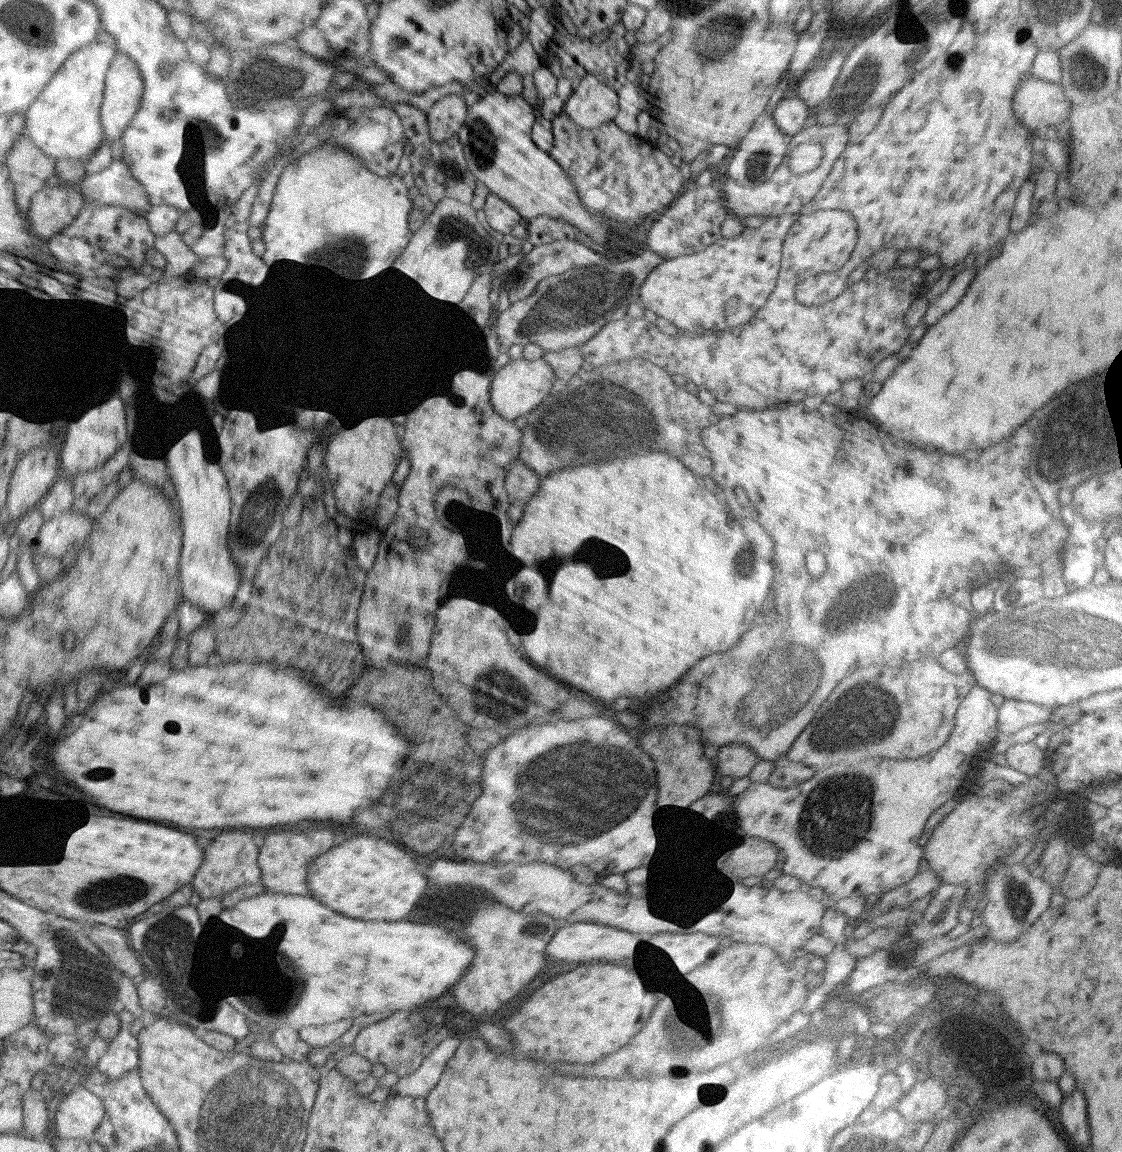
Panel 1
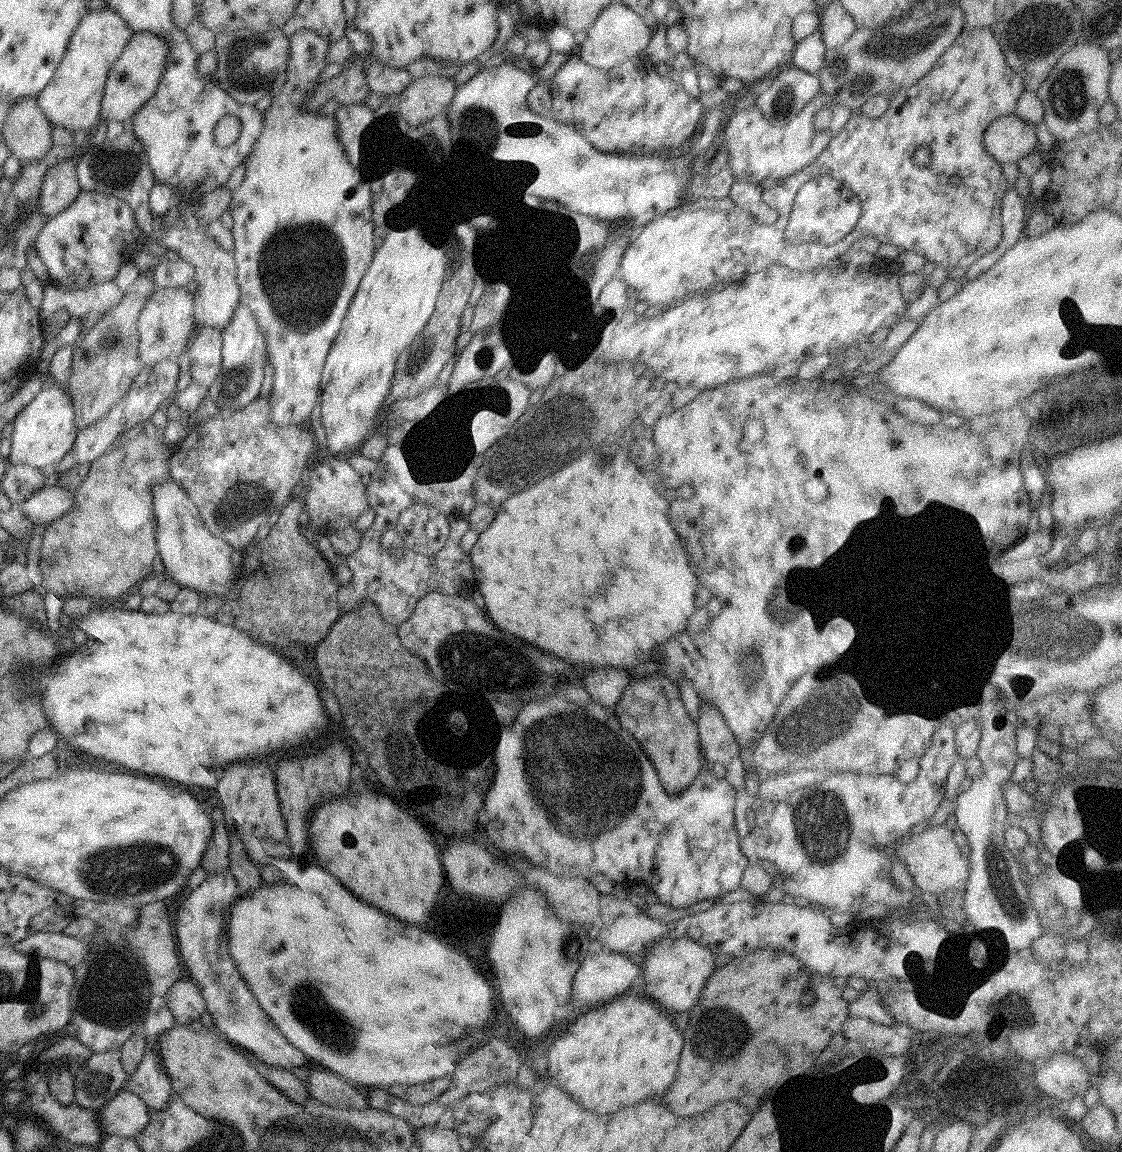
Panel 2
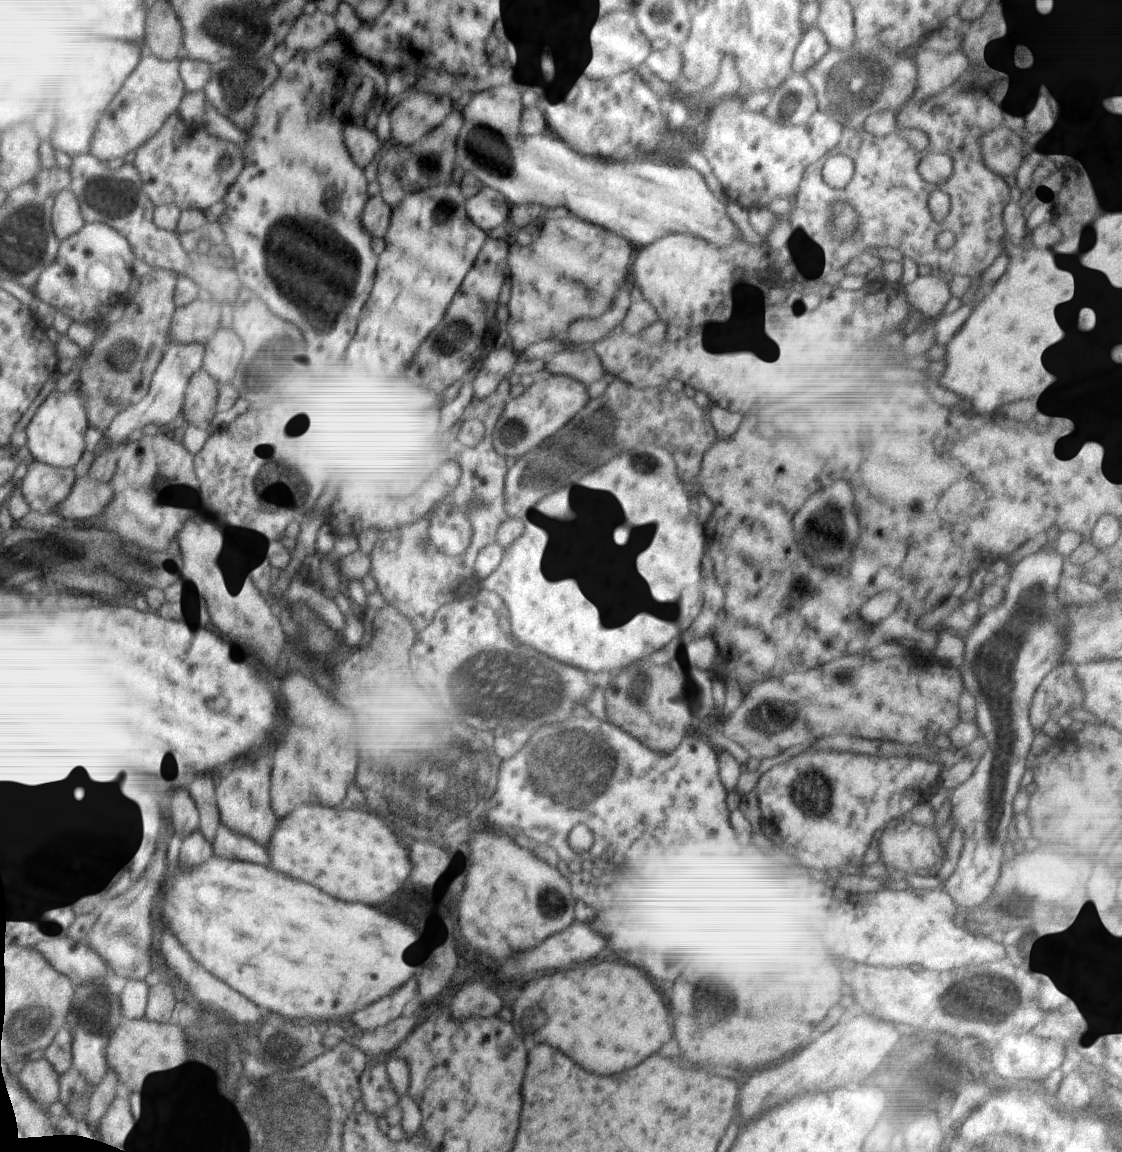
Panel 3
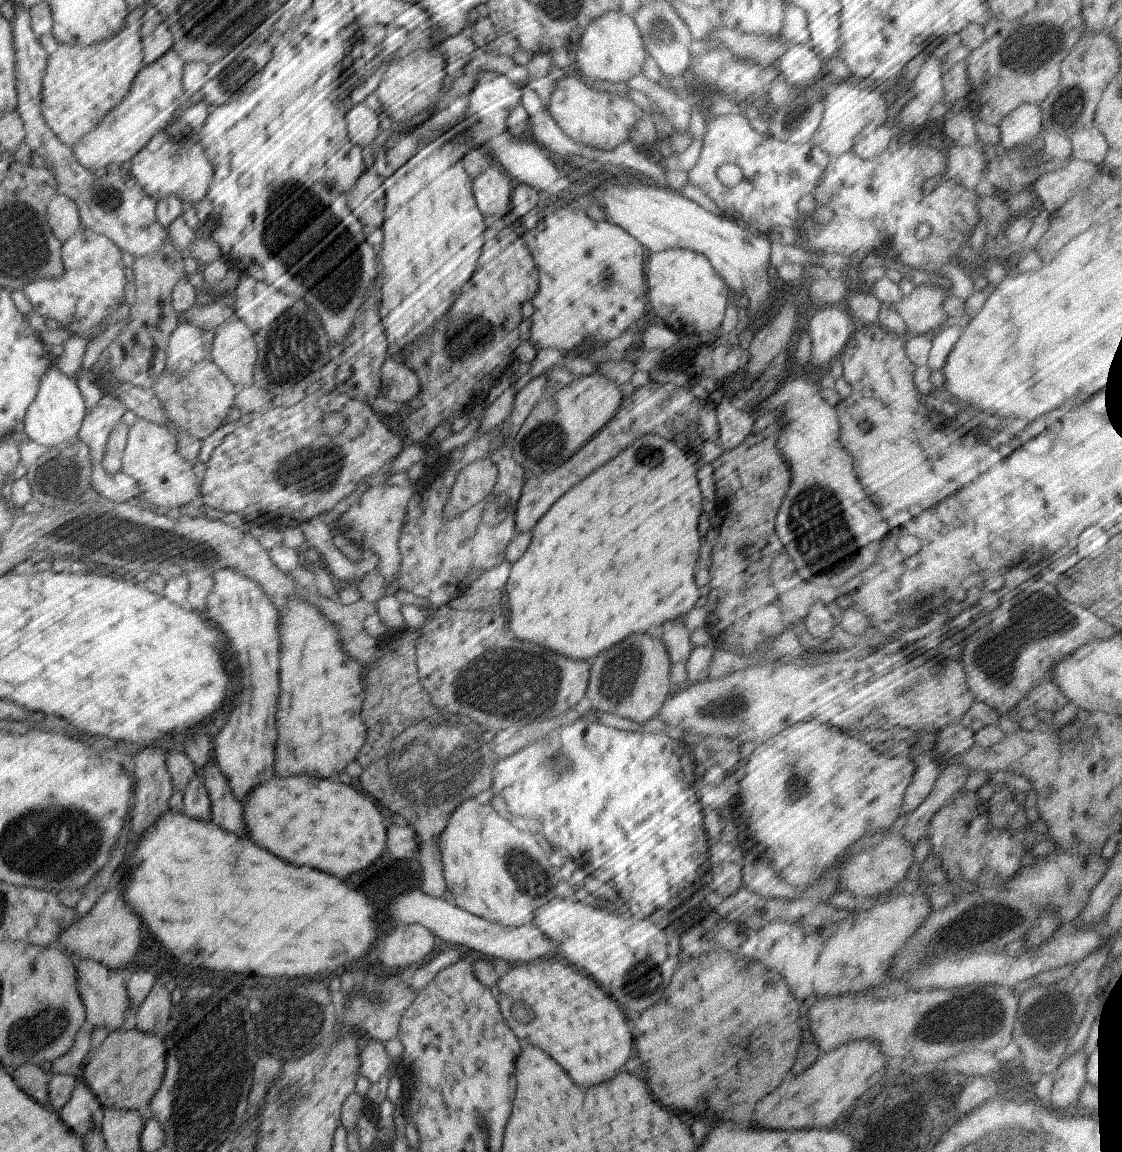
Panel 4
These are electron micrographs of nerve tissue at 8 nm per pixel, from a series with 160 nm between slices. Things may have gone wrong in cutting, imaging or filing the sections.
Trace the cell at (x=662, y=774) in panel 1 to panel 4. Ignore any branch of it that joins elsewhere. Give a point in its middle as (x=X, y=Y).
(x=633, y=678)

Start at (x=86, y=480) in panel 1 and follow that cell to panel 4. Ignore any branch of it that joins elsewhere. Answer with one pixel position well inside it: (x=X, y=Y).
(x=191, y=344)

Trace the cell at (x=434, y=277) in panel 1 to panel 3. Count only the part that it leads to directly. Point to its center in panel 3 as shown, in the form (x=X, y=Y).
(x=431, y=244)

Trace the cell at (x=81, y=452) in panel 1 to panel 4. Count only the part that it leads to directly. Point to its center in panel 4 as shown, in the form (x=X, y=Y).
(x=55, y=418)

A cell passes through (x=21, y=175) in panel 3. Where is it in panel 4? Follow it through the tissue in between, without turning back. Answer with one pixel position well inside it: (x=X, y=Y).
(x=8, y=130)

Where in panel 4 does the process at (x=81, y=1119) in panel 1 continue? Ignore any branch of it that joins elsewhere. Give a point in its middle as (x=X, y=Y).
(x=122, y=1129)

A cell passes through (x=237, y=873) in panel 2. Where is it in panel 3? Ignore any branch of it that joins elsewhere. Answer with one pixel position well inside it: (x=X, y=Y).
(x=202, y=790)

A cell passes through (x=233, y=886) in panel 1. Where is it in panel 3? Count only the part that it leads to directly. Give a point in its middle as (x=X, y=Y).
(x=244, y=795)

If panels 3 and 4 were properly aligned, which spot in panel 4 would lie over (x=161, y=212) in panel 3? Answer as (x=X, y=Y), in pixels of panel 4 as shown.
(x=162, y=215)

